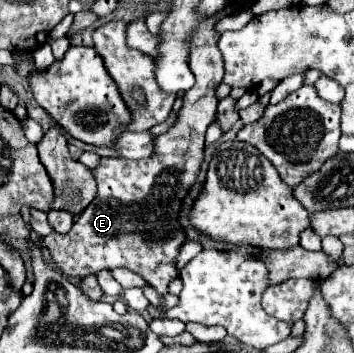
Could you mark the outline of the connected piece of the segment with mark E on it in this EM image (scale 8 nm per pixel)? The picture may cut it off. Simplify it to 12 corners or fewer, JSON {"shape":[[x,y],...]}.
{"shape":[[218,17],[154,153],[104,157],[96,199],[44,247],[82,279],[178,277],[182,199],[198,181],[222,83]]}

